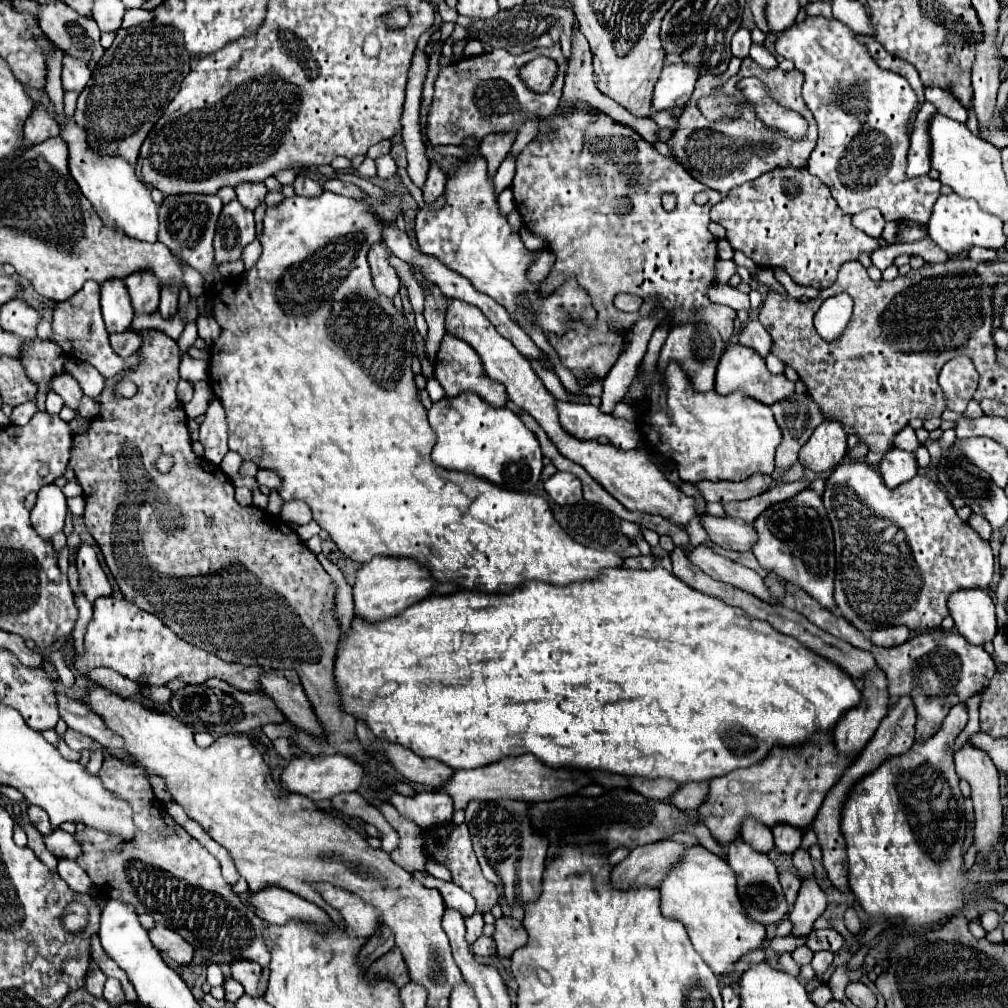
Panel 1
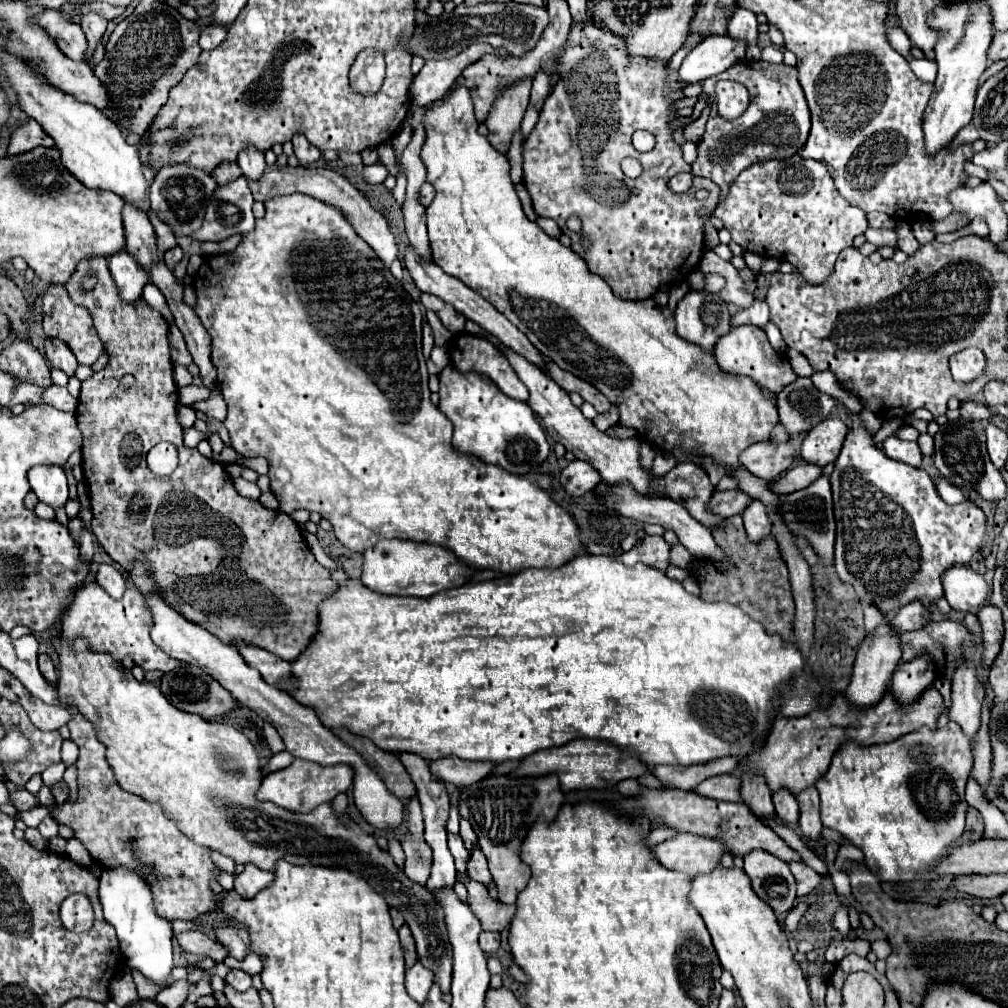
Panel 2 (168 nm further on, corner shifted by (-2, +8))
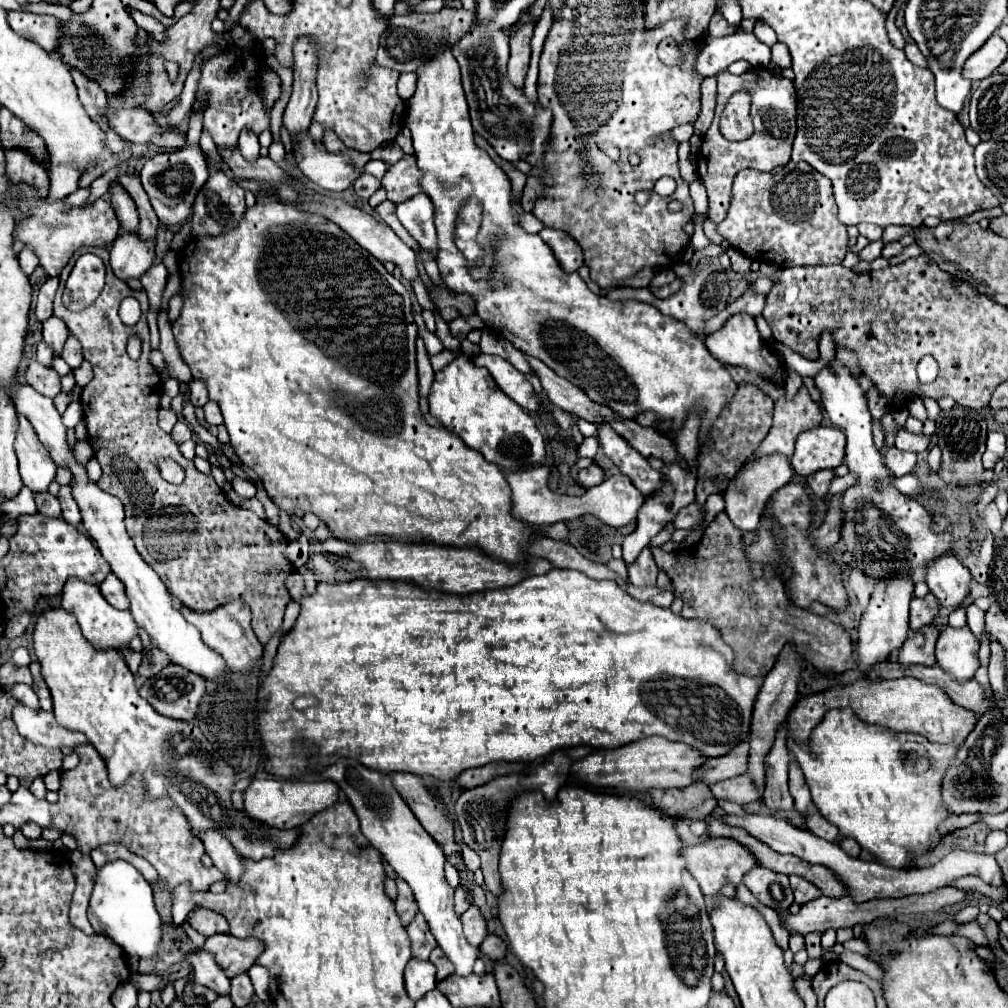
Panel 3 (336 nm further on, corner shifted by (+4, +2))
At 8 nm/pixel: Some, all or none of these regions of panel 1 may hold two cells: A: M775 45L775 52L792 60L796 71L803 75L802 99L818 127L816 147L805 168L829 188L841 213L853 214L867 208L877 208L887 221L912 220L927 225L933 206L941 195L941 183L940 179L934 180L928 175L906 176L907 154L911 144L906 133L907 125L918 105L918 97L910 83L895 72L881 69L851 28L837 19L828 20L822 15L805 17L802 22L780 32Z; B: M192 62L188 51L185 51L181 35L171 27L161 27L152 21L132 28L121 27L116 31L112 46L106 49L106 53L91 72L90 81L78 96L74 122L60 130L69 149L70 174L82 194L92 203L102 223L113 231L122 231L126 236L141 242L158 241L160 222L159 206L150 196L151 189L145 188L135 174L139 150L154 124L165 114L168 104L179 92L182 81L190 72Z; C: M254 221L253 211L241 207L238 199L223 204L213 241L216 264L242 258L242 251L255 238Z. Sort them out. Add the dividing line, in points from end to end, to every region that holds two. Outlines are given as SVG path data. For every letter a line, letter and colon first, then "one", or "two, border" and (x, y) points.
A: one
B: two, border (73, 122), (84, 129), (85, 141), (91, 150), (105, 155), (119, 156), (134, 167)
C: one

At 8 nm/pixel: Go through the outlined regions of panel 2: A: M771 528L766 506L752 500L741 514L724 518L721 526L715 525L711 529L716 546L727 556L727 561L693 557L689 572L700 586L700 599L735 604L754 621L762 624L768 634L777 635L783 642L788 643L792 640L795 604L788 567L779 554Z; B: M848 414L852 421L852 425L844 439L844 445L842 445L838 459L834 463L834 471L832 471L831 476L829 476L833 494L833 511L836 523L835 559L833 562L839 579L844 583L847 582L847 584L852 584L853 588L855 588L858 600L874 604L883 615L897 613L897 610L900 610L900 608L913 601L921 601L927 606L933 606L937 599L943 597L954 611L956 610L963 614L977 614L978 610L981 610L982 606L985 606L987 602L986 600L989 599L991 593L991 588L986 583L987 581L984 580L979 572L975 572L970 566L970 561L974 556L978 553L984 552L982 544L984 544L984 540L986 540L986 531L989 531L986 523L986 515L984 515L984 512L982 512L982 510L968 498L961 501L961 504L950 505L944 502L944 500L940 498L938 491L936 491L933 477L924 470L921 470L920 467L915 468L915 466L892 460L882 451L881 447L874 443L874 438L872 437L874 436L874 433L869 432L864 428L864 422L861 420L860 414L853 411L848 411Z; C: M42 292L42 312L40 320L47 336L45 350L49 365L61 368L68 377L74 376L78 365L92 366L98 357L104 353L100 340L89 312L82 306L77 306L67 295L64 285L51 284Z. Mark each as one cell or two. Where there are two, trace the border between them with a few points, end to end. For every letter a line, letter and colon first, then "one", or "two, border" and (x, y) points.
A: two, border (741, 514), (743, 526), (751, 539), (759, 540), (767, 535), (772, 535)
B: two, border (969, 565), (967, 563), (954, 564), (941, 575), (943, 596)
C: two, border (47, 337), (55, 336), (62, 339), (75, 355), (79, 364)

